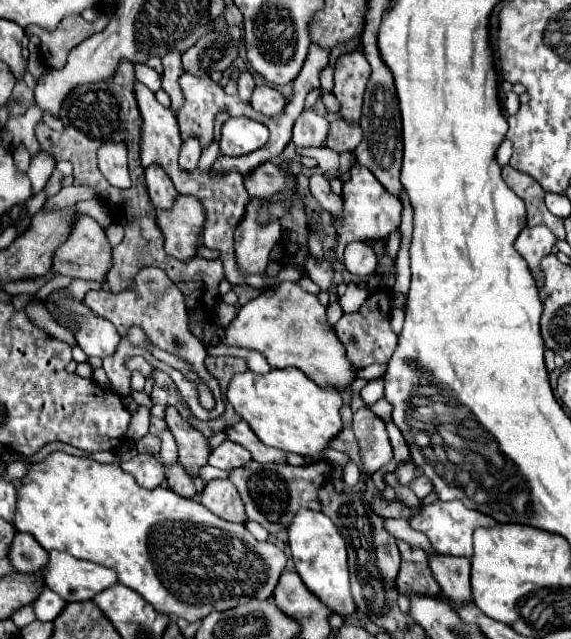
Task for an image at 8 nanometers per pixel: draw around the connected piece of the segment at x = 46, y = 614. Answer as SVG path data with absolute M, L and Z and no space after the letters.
M42 587L38 597L32 601L38 621L54 621L56 615L60 613L60 609L64 609L64 605L66 605L66 601L62 601L62 597L56 595L54 591L50 591L48 587Z

